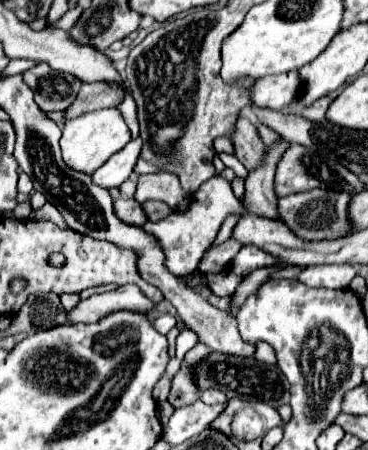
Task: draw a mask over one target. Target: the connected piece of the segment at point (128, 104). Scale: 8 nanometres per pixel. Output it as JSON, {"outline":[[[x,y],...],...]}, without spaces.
{"outline":[[[127,94],[125,100],[123,100],[123,104],[119,104],[117,108],[121,110],[121,114],[123,114],[125,122],[127,122],[129,130],[131,130],[131,136],[137,138],[139,136],[139,122],[137,122],[137,106],[135,106],[133,98]]]}

